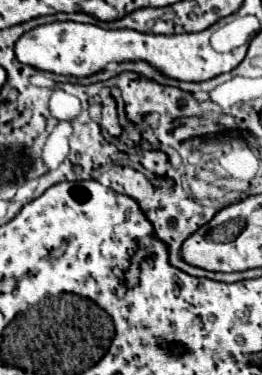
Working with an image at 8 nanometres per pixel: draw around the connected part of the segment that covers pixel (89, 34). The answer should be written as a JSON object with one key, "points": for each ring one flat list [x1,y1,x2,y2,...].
{"points":[[52,22,36,26,24,36,20,36,20,40,16,42,16,58,22,64,64,76,90,76,98,70,104,70,106,64,110,62,146,60,170,78,200,82,210,80,222,72,230,72,246,56,246,48,236,48,228,54,212,50,210,36,214,32,216,24,210,26,208,32,186,32,166,36,166,34,144,34,136,30,104,30,100,26,80,22]]}

